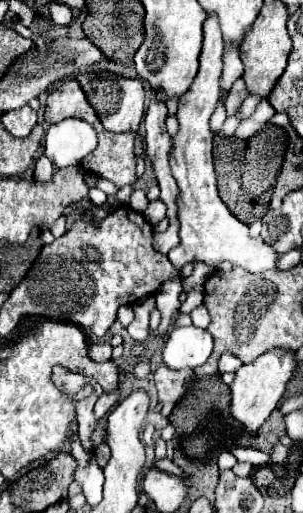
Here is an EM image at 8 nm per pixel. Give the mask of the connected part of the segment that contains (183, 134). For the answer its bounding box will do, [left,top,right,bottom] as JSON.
[168,16,278,274]

